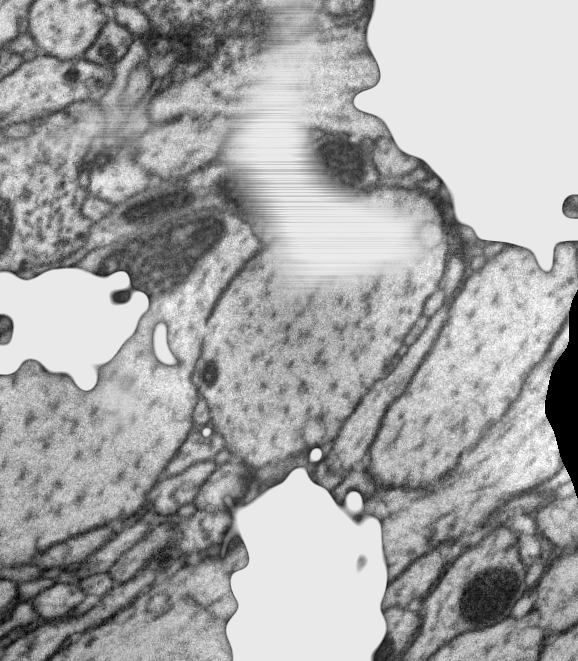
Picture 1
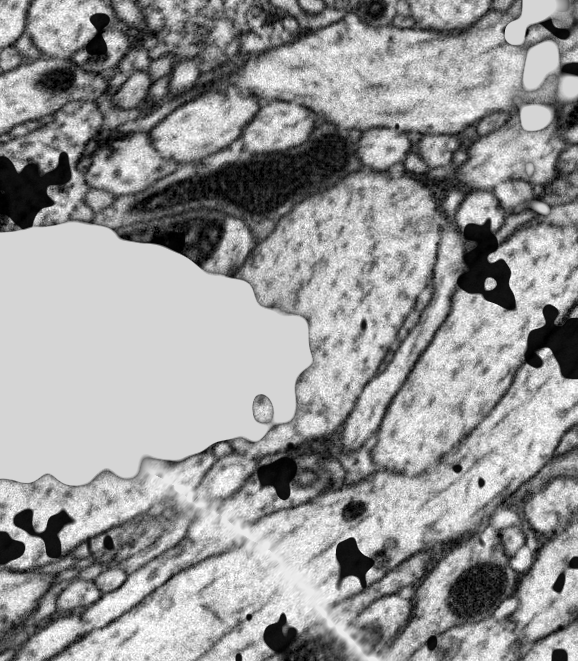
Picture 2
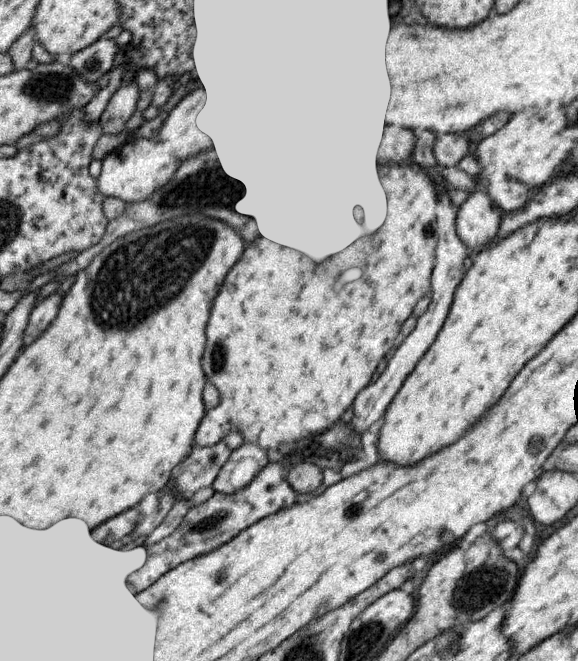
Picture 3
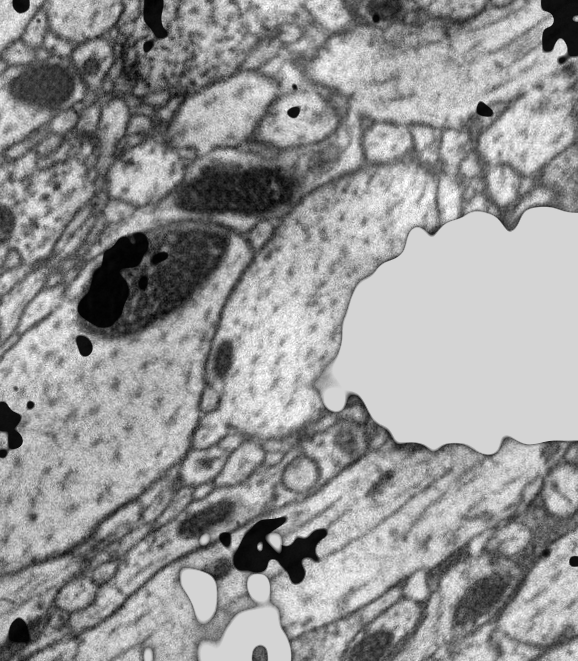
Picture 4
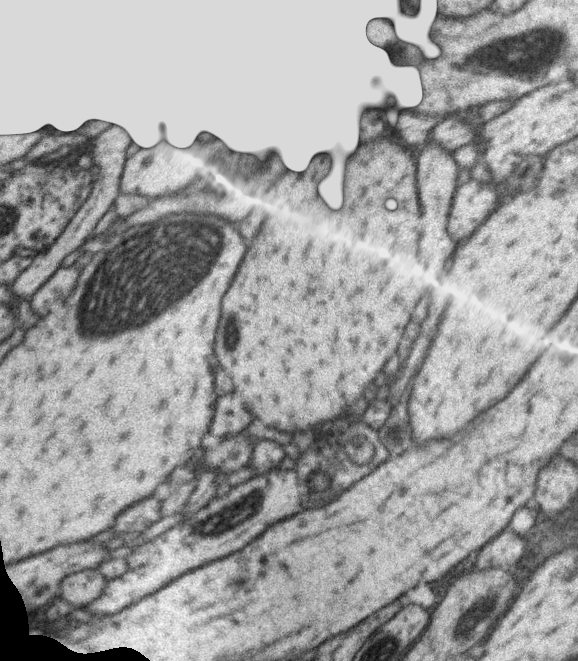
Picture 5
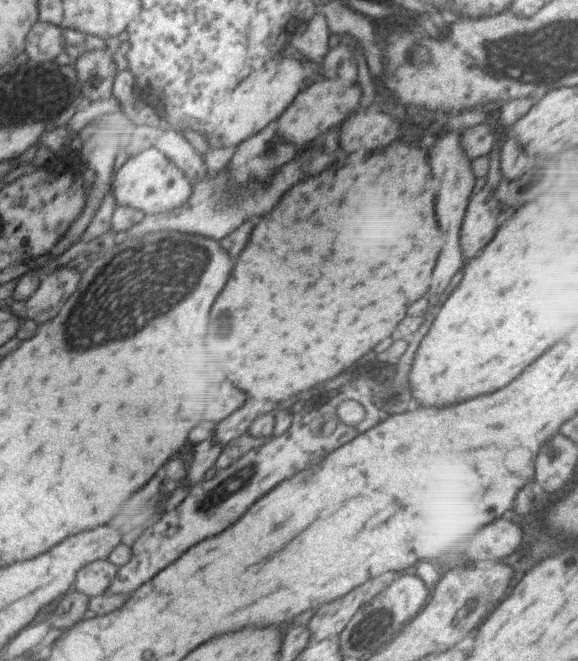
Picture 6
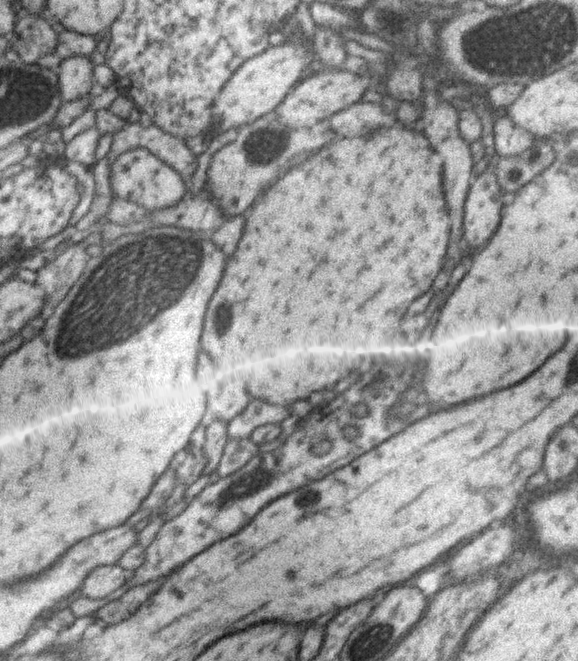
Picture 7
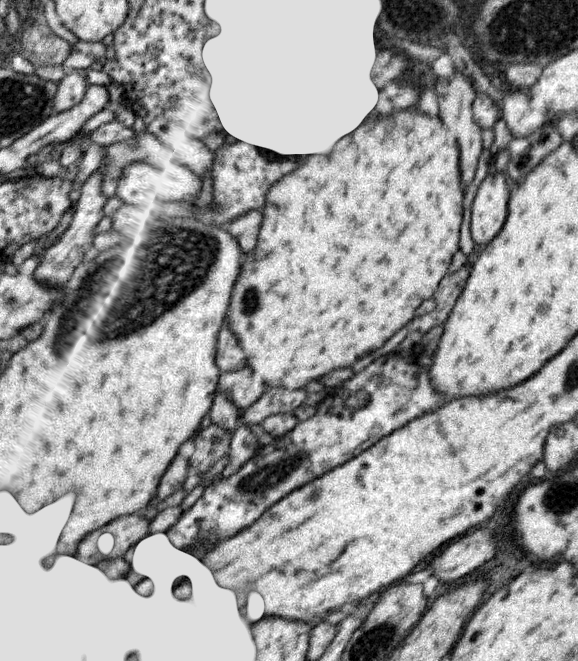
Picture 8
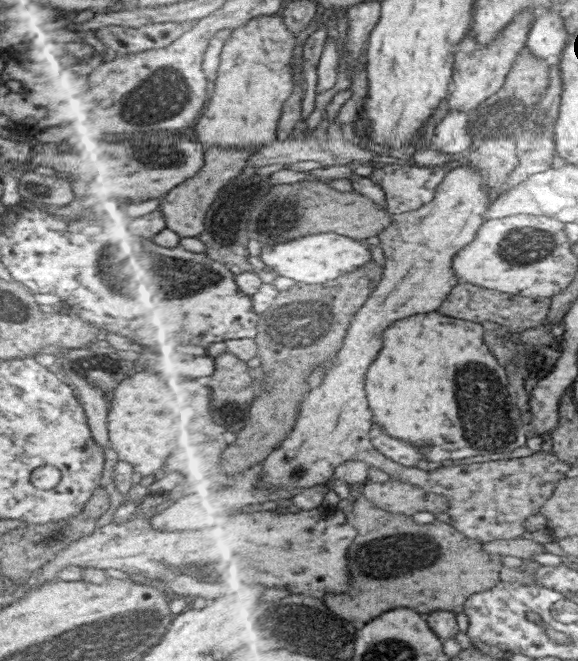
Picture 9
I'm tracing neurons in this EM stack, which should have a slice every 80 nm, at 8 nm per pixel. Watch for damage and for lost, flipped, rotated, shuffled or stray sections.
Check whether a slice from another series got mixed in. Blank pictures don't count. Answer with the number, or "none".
9

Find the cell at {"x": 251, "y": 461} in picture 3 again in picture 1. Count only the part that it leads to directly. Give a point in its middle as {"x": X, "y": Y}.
{"x": 228, "y": 483}

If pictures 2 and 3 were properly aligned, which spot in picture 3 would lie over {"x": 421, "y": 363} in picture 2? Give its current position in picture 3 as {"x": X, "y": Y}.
{"x": 419, "y": 370}

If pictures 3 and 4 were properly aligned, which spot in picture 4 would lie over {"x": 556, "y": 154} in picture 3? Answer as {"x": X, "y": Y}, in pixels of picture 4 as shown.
{"x": 551, "y": 152}

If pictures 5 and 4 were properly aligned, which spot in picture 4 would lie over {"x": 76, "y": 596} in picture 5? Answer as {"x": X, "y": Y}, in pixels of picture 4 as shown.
{"x": 74, "y": 603}

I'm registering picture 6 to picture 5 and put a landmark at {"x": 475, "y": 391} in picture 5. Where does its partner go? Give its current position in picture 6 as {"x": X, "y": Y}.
{"x": 471, "y": 381}

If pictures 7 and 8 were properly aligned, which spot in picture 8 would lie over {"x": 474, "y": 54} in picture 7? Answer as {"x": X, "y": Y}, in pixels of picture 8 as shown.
{"x": 486, "y": 41}

